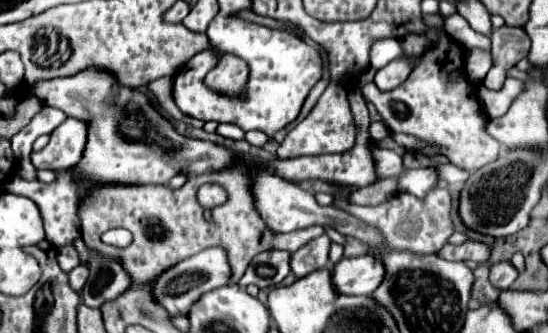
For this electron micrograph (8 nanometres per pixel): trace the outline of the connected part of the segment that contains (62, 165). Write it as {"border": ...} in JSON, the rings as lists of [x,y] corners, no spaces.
{"border":[[[66,118],[50,134],[50,142],[40,150],[32,152],[30,160],[34,168],[66,170],[80,162],[86,144],[86,126],[76,118]]]}

